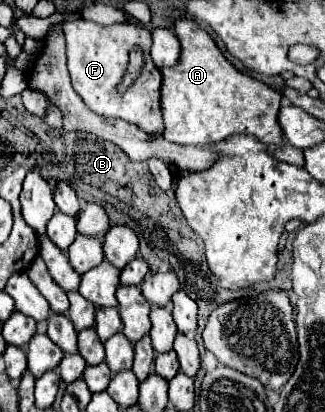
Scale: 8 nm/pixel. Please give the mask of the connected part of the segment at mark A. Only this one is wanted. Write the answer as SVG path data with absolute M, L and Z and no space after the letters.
M190 18L174 20L174 34L180 40L180 58L174 66L162 68L160 104L164 116L164 138L176 144L208 146L232 134L252 134L264 144L284 144L278 126L282 94L268 84L250 78L224 58L216 42Z

